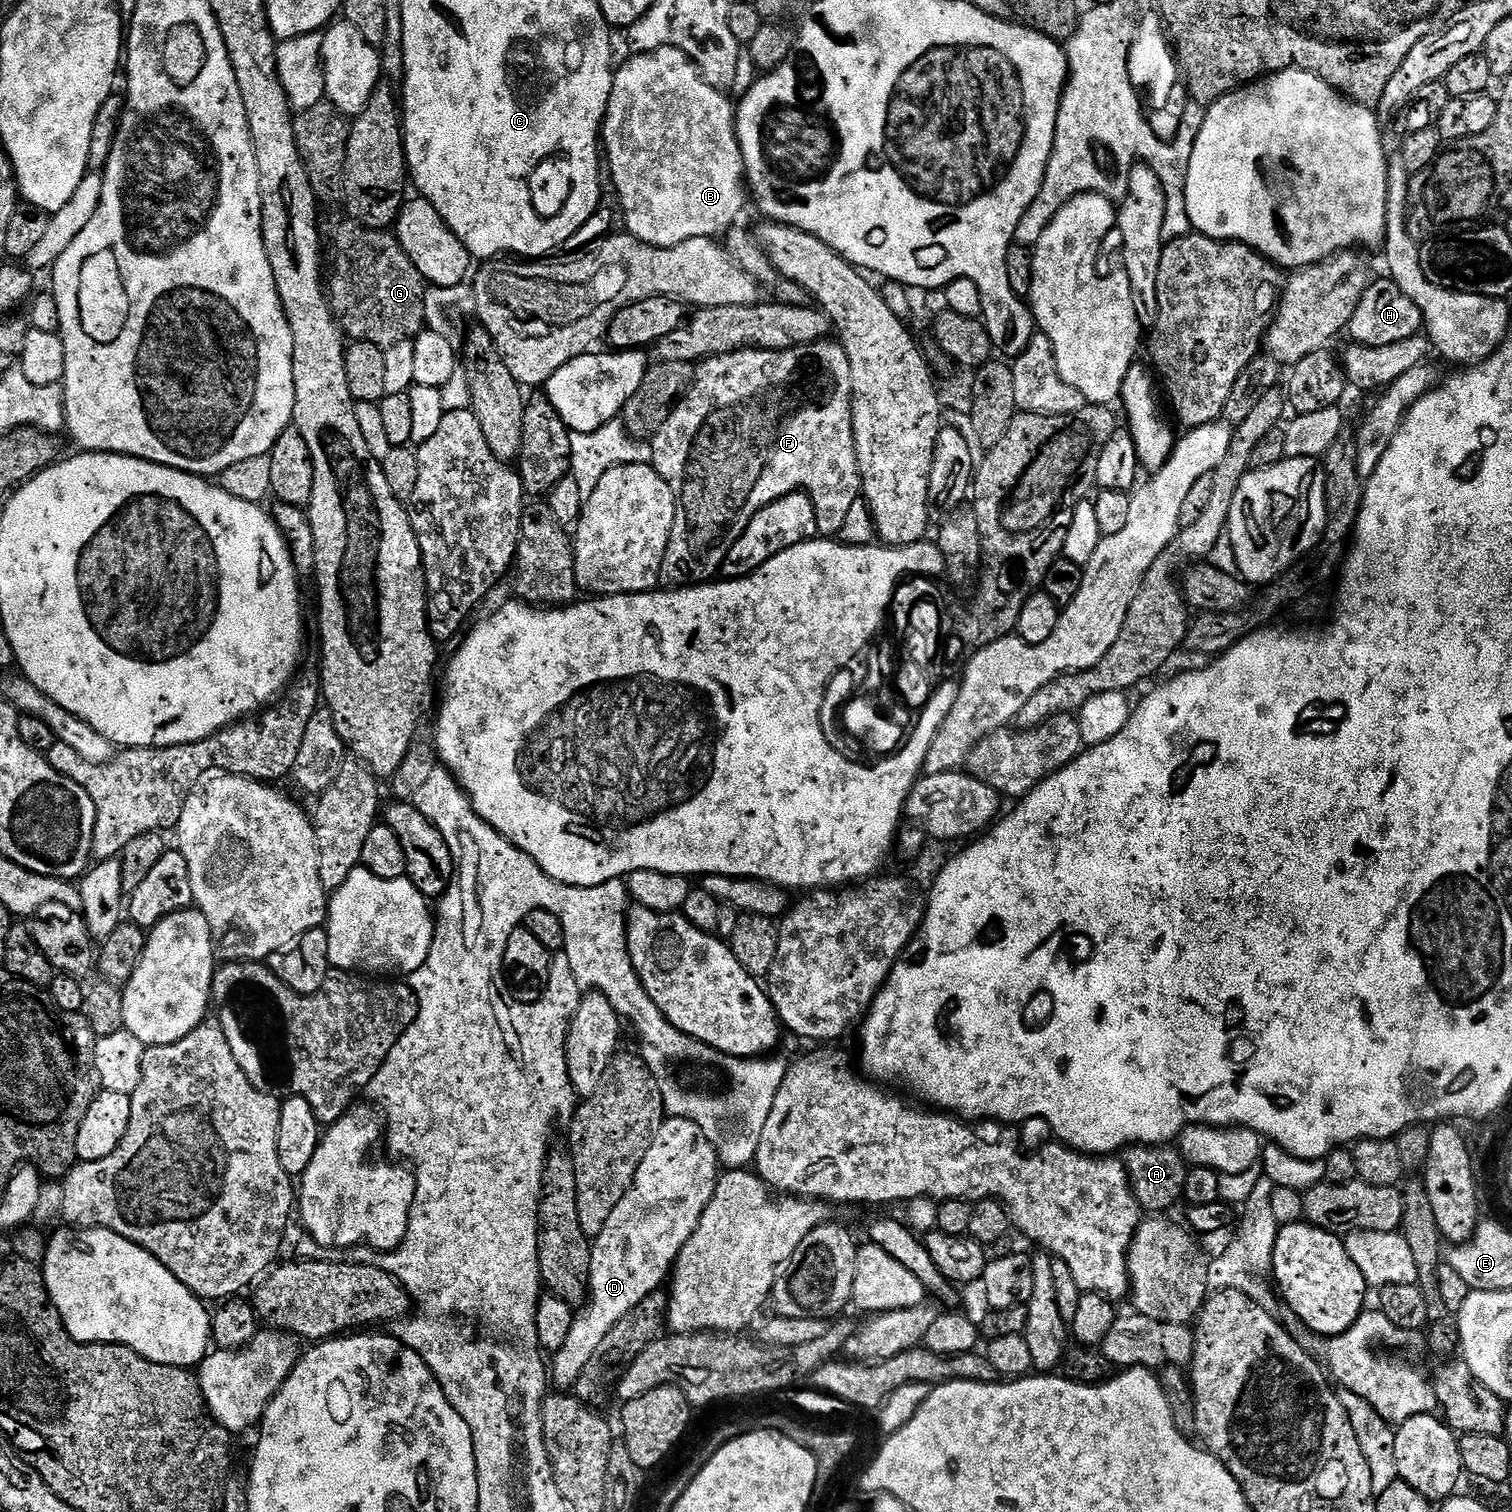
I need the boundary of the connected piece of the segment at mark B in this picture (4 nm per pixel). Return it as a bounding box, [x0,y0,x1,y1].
[602,48,746,248]

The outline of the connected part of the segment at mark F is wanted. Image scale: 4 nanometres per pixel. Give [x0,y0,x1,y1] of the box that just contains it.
[651,338,862,589]

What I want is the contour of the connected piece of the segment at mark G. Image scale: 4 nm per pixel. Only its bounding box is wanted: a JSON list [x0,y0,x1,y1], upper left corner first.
[326,222,426,350]

